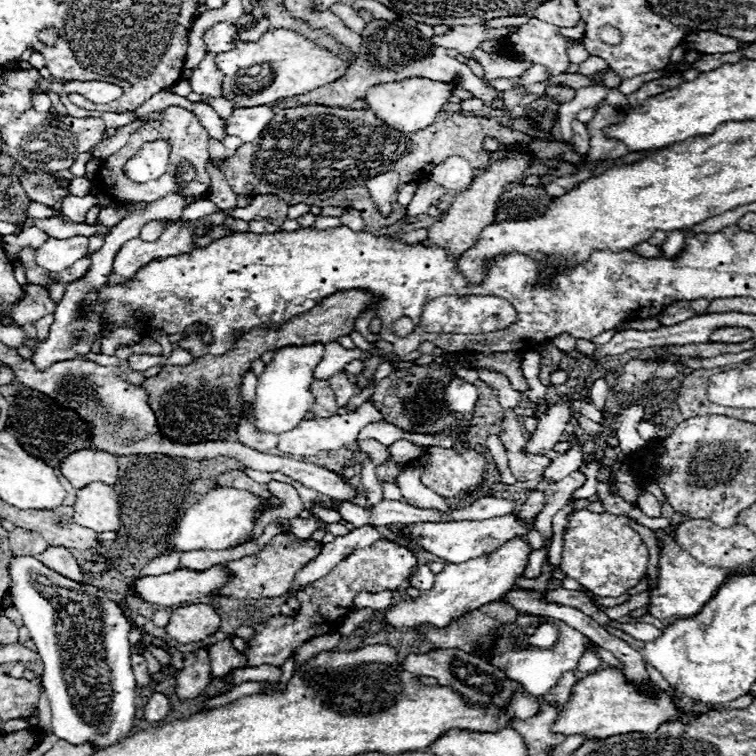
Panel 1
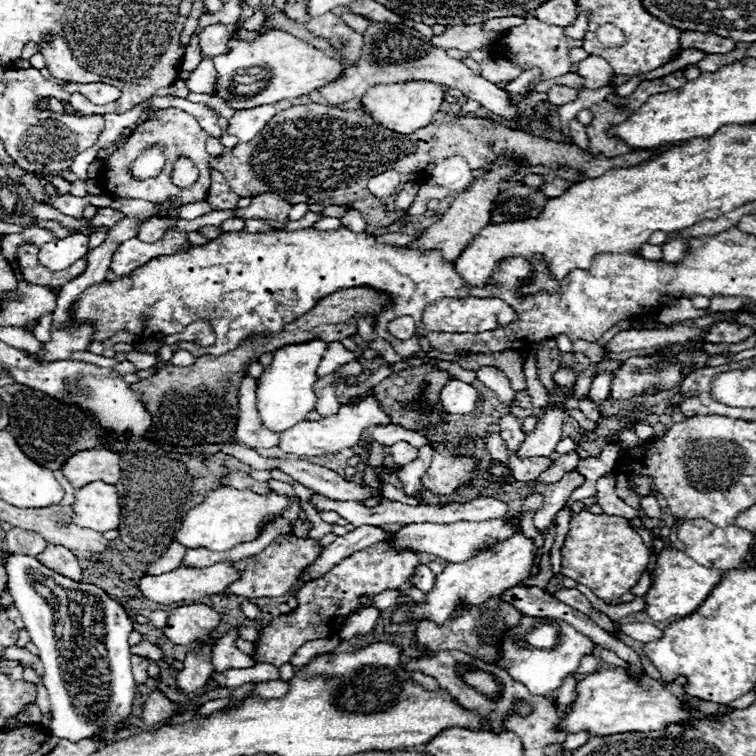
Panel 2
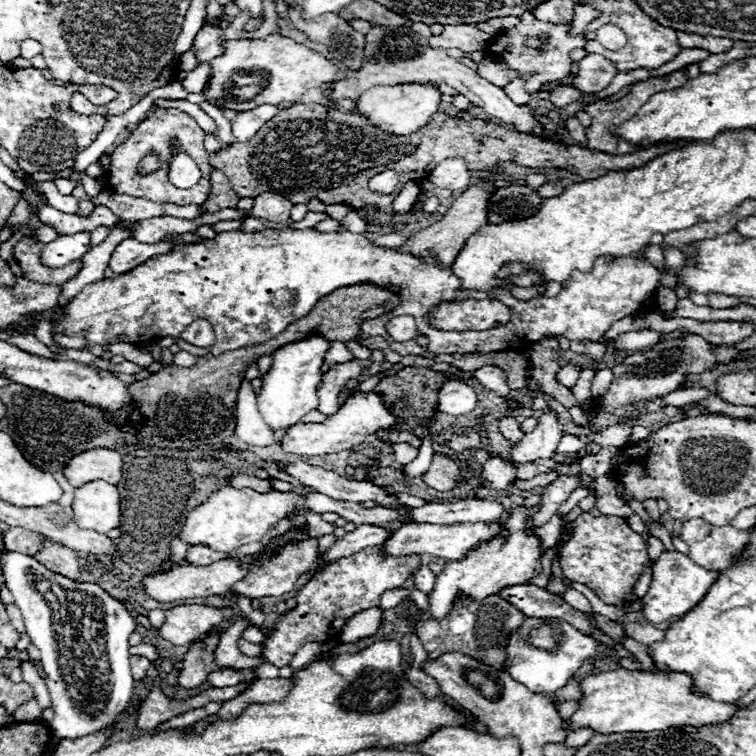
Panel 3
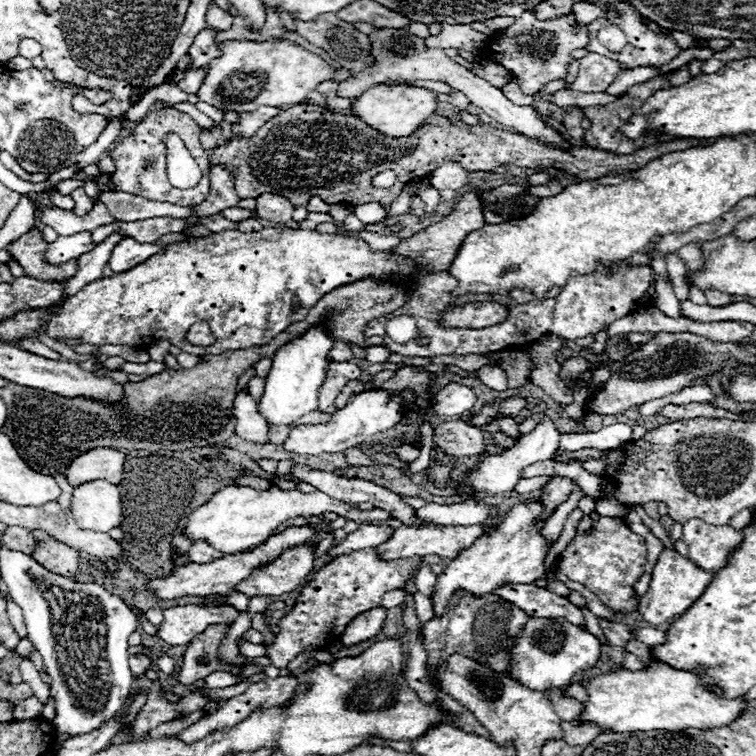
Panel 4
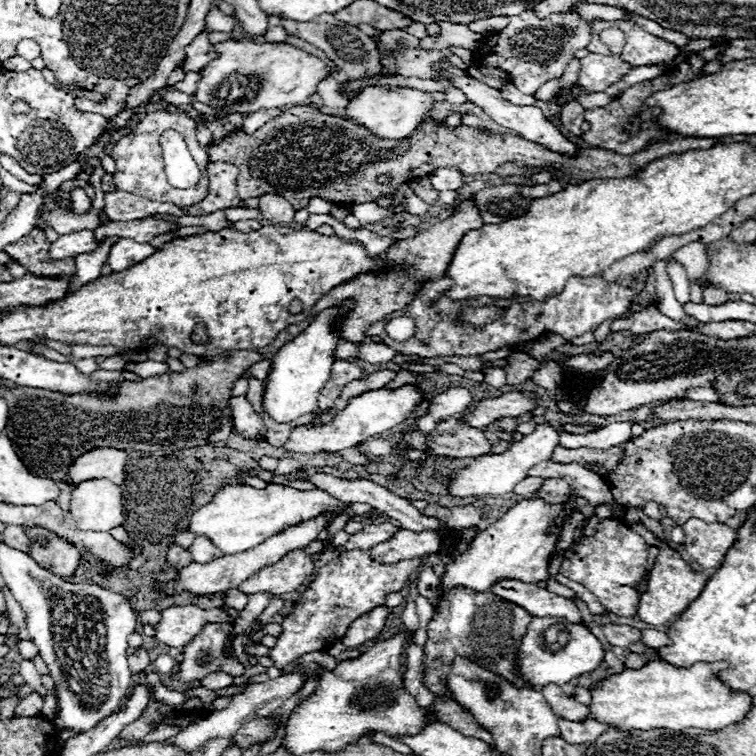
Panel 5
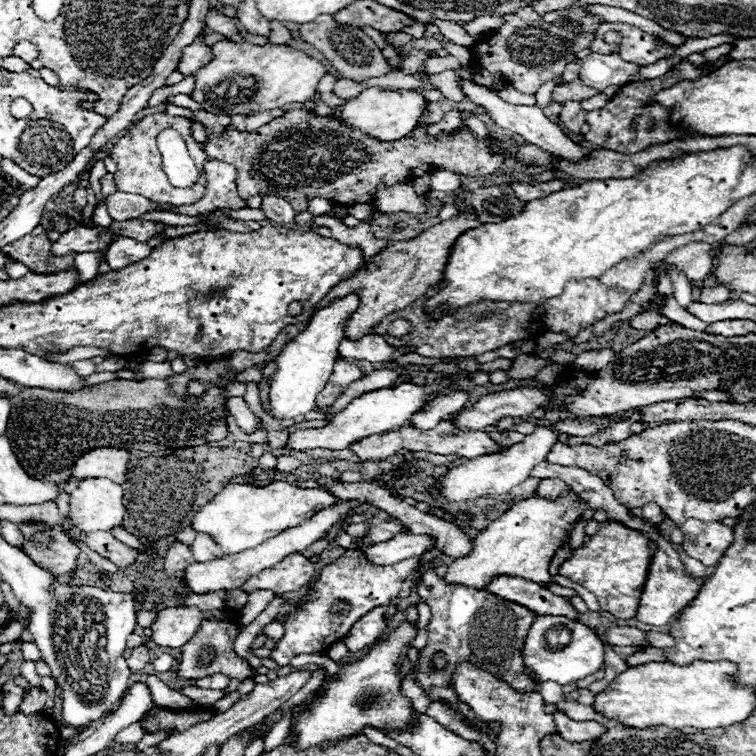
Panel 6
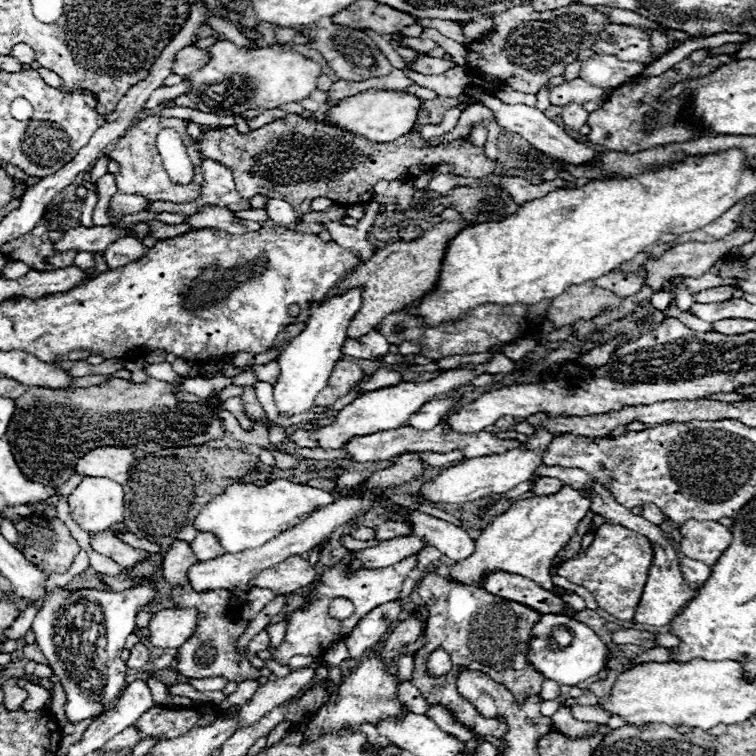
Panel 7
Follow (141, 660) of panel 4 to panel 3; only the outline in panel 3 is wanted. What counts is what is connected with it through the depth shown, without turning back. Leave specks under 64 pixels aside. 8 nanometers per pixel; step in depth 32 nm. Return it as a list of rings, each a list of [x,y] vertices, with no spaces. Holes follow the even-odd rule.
[[[132,656],[130,658],[130,668],[132,668],[132,676],[134,680],[142,680],[146,676],[146,670],[150,668],[150,660],[144,656]]]

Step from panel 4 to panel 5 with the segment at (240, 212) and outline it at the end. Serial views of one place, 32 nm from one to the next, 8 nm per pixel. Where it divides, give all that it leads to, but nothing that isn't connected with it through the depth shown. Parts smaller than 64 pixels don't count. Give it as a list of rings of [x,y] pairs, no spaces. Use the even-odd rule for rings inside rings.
[[[227,208],[226,212],[225,212],[225,209],[223,211],[224,211],[224,214],[226,214],[225,216],[227,220],[231,222],[236,222],[238,220],[249,220],[249,219],[261,220],[263,219],[258,209]]]

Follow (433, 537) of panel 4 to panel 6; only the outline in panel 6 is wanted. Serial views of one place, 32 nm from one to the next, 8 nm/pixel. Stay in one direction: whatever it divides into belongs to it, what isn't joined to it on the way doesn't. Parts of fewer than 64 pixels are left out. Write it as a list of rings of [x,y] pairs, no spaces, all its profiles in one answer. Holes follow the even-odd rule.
[[[406,532],[404,536],[394,536],[392,540],[374,544],[370,548],[364,548],[362,552],[372,566],[392,566],[406,558],[422,556],[422,552],[428,548],[434,548],[428,536],[416,536],[412,532]]]

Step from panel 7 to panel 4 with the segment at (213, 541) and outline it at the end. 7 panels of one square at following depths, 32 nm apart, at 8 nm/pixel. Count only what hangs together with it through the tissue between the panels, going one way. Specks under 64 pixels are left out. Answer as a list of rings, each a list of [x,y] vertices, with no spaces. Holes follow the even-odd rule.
[[[196,540],[196,542],[190,546],[188,554],[190,554],[190,560],[196,562],[196,564],[208,564],[208,562],[224,556],[220,550],[212,548],[206,540]]]

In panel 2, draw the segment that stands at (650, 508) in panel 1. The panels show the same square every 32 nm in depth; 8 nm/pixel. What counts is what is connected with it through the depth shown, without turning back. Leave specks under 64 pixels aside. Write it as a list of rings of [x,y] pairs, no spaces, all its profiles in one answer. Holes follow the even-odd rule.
[[[650,496],[650,498],[642,498],[640,504],[642,504],[646,516],[650,516],[650,518],[660,518],[660,506],[658,506],[658,502],[656,502],[654,496]]]

